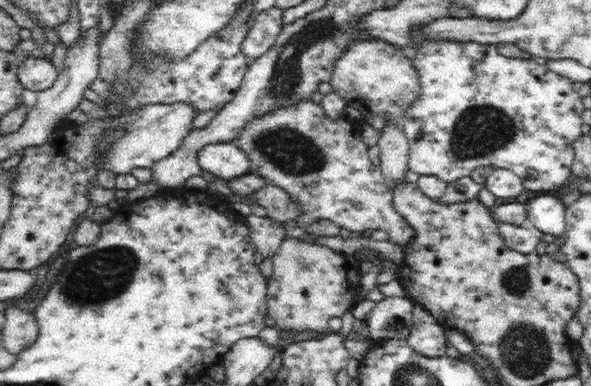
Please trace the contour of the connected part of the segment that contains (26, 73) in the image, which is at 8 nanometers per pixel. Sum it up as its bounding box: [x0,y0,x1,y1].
[18,58,57,93]

